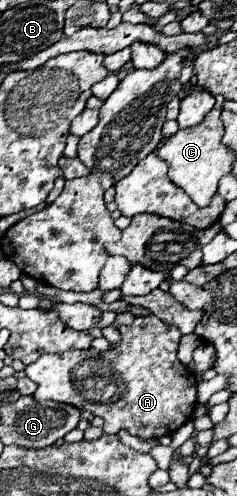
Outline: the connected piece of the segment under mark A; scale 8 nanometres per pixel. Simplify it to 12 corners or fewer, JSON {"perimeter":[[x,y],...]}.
{"perimeter":[[157,316],[119,326],[113,350],[25,368],[37,402],[91,410],[105,432],[173,434],[197,406]]}

